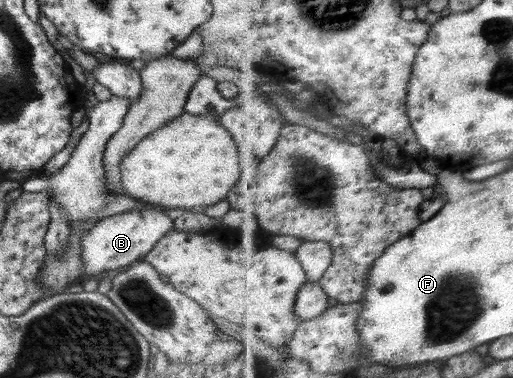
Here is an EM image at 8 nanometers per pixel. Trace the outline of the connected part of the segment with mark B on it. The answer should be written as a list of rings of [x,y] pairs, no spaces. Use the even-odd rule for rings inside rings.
[[[160,209],[130,211],[99,219],[80,240],[83,273],[96,276],[104,271],[112,273],[116,269],[127,269],[132,263],[139,263],[173,227],[173,219]]]

